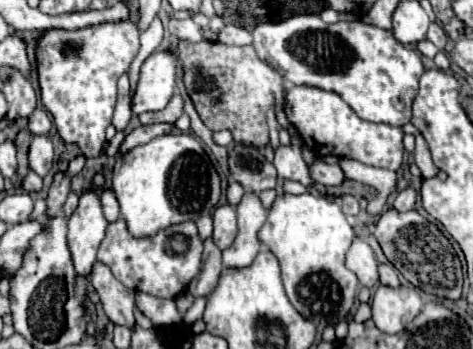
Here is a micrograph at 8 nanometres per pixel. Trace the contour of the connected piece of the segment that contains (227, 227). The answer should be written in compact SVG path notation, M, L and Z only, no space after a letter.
M224 204L224 206L218 206L216 212L214 212L214 244L220 248L220 250L226 250L234 238L238 234L238 228L236 228L236 210L234 206L230 204Z

